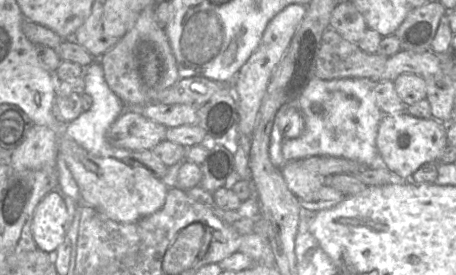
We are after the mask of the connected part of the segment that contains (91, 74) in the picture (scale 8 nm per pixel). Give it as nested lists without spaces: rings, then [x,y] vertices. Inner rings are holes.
[[[98,60],[84,68],[85,90],[93,100],[92,106],[83,111],[76,119],[65,124],[68,137],[75,140],[89,153],[99,157],[114,157],[119,160],[127,159],[132,150],[111,145],[106,139],[106,133],[115,120],[127,109],[127,106],[107,84],[104,70]]]

